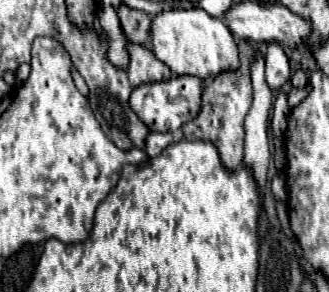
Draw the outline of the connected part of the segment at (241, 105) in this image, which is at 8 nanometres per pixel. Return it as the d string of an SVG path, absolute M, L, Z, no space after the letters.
M239 39L237 41L239 49L239 67L233 71L223 71L219 73L213 83L205 85L205 95L203 95L203 109L193 119L193 123L187 123L183 127L183 135L187 139L203 139L215 143L219 149L221 161L227 169L237 169L243 161L243 119L249 111L251 105L251 65L255 61L255 55L259 47L249 41L249 39Z

